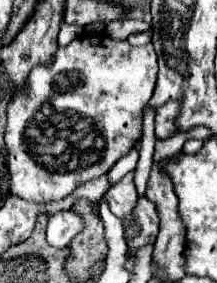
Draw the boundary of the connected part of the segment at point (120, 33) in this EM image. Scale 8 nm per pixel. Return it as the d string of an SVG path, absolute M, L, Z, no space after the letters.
M122 19L122 21L110 21L106 27L106 33L112 35L112 39L126 39L130 33L140 33L146 31L148 23L136 21L136 19Z

